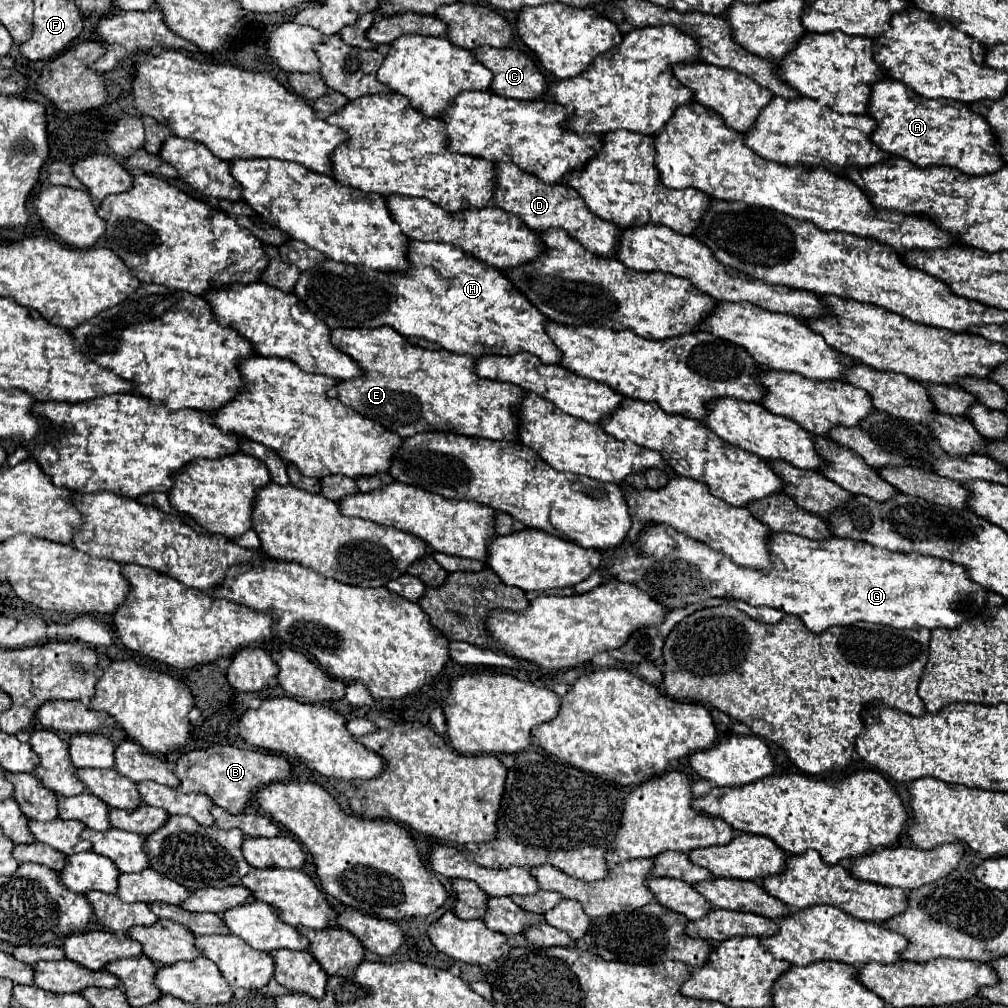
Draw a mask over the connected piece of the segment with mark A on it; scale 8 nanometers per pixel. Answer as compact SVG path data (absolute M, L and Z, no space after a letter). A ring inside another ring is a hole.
M882 79L872 85L868 115L878 123L872 133L872 143L890 155L908 159L920 169L948 165L964 175L988 175L1004 165L990 125L982 115L972 113L966 103L952 99L924 99L904 87L904 83Z

